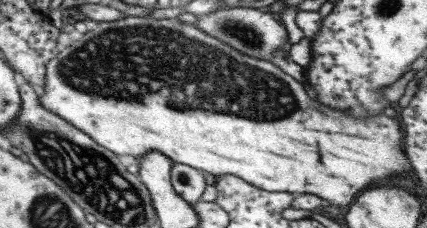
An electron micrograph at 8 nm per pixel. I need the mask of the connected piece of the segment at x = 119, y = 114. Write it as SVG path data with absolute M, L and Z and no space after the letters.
M126 16L123 19L112 20L111 22L100 22L97 24L97 28L84 33L78 42L72 42L67 48L62 48L60 54L46 64L46 83L40 89L40 103L42 107L58 114L62 119L73 124L74 127L86 132L97 144L117 156L131 155L140 160L143 155L149 154L149 152L161 152L175 163L186 164L204 171L210 179L216 179L219 175L238 176L261 190L288 192L294 195L316 194L326 203L336 204L341 208L342 206L349 206L355 200L355 196L361 190L369 188L371 184L381 184L381 182L385 184L391 178L397 178L397 174L411 172L411 164L403 152L405 150L403 148L403 132L401 132L401 126L395 124L393 117L387 117L383 114L352 117L331 107L326 107L317 100L309 98L302 80L289 76L271 61L247 56L231 48L228 44L223 44L223 42L207 36L207 34L203 34L203 31L197 28L195 24L186 24L179 19Z

